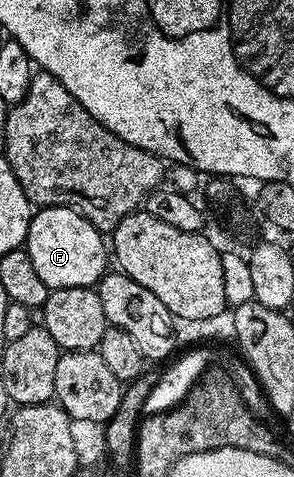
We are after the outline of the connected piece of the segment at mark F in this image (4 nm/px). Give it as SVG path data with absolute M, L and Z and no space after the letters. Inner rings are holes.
M44 206L28 222L26 251L30 254L30 262L34 262L34 270L38 270L38 278L42 278L42 282L46 282L48 289L91 288L104 275L110 264L110 252L106 247L105 237L103 240L100 236L103 236L101 229L95 228L75 208Z

